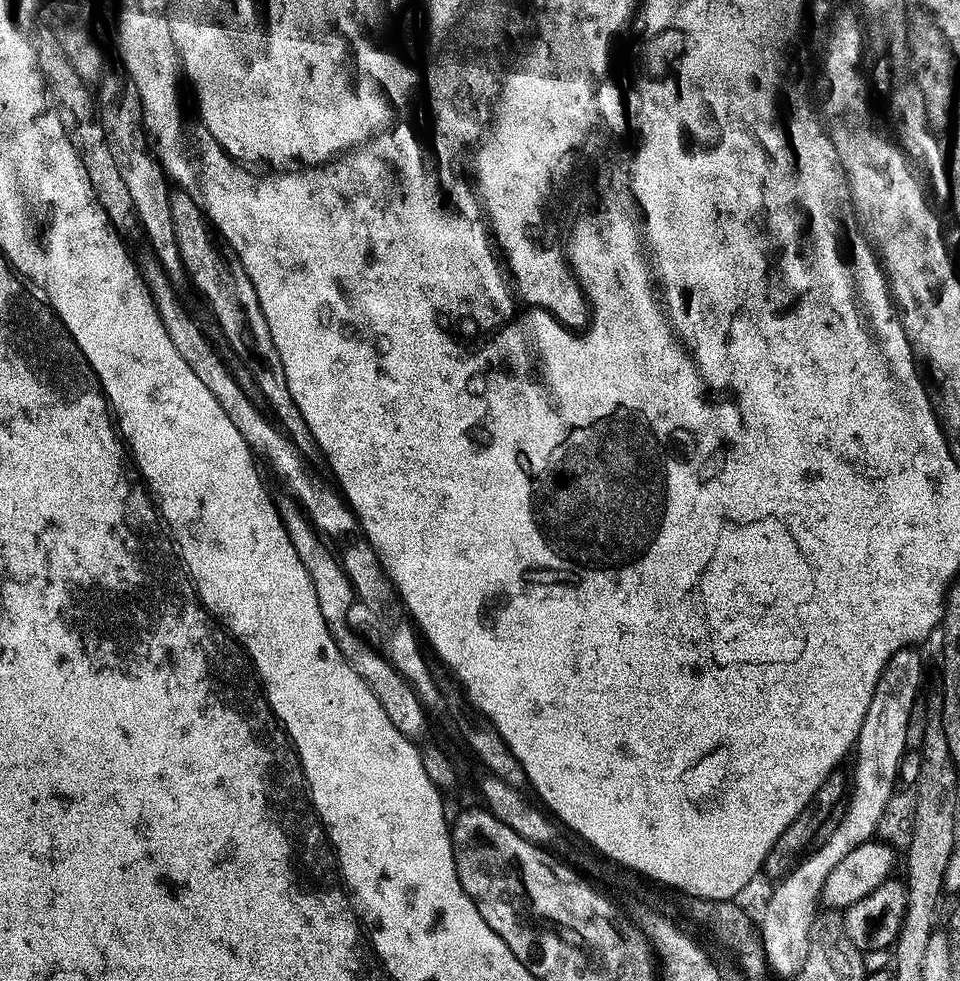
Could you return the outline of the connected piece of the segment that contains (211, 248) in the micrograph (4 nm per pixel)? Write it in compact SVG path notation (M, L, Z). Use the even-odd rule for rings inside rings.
M180 190L171 195L171 212L178 248L191 285L194 284L195 288L210 302L210 308L228 341L232 342L236 338L238 320L242 324L246 323L253 342L262 354L263 362L259 364L258 370L256 369L257 387L259 389L269 388L273 402L280 404L280 414L285 424L283 427L287 431L295 430L298 436L296 437L297 448L305 457L310 458L312 454L314 456L319 448L313 440L313 434L310 433L310 426L306 425L301 410L289 392L289 383L286 382L281 354L278 353L278 348L274 344L270 324L266 320L261 303L258 301L257 291L249 275L246 274L235 255L221 242L212 224L208 221L203 207L186 191Z

